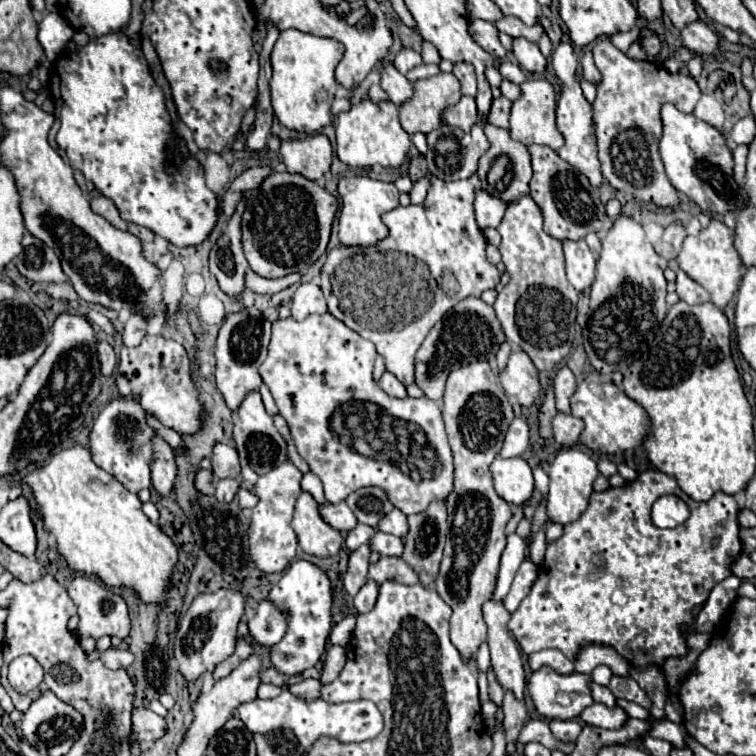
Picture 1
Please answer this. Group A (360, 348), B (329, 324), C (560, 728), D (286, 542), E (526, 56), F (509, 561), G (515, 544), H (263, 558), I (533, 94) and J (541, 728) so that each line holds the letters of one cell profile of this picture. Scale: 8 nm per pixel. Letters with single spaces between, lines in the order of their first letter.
A B
C
D H
E
F G
I
J

